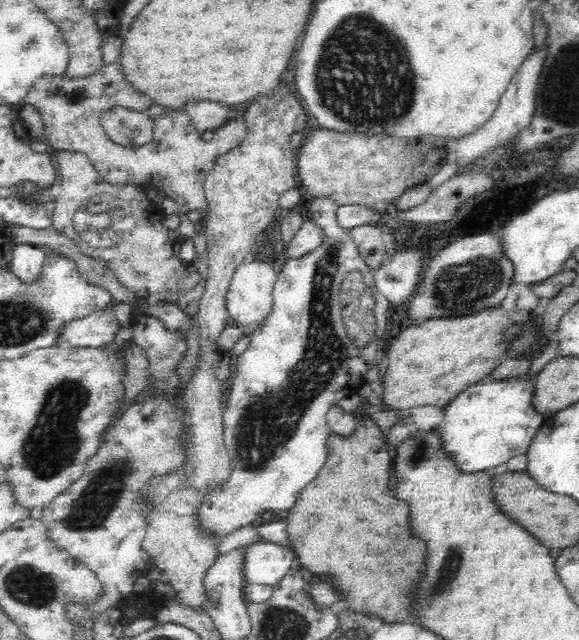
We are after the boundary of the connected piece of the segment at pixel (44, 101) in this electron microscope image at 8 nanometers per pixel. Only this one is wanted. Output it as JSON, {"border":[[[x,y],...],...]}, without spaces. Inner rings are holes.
{"border":[[[117,62],[103,64],[95,74],[75,80],[64,74],[41,77],[31,83],[22,102],[33,105],[41,114],[45,142],[50,145],[51,151],[82,153],[87,156],[96,173],[113,187],[141,187],[156,182],[159,189],[165,189],[168,199],[173,200],[178,210],[185,214],[193,210],[208,210],[209,203],[204,192],[207,175],[221,156],[242,144],[248,132],[245,121],[237,117],[213,130],[215,136],[211,140],[203,139],[193,128],[185,110],[166,111],[153,104],[148,96],[129,87]],[[115,106],[147,114],[154,122],[153,142],[137,148],[125,148],[112,142],[100,126],[100,117]]]}

